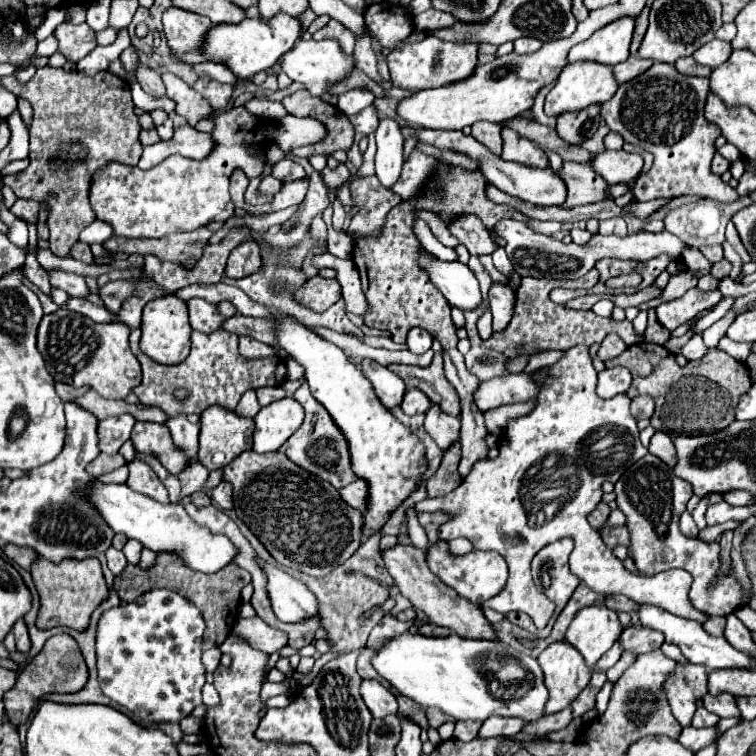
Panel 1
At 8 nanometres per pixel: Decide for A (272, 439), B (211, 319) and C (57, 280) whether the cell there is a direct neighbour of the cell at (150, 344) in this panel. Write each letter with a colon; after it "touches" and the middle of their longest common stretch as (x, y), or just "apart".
A: apart
B: touches (188, 316)
C: apart

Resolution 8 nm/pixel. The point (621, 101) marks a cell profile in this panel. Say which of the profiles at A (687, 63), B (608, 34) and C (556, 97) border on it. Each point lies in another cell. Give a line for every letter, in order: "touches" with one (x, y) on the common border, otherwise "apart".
A: touches (690, 74)
B: apart
C: touches (611, 97)

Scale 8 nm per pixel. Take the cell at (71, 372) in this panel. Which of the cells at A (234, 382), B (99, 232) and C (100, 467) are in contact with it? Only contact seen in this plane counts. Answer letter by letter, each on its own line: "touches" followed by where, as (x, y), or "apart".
A: touches (136, 359)
B: apart
C: apart

